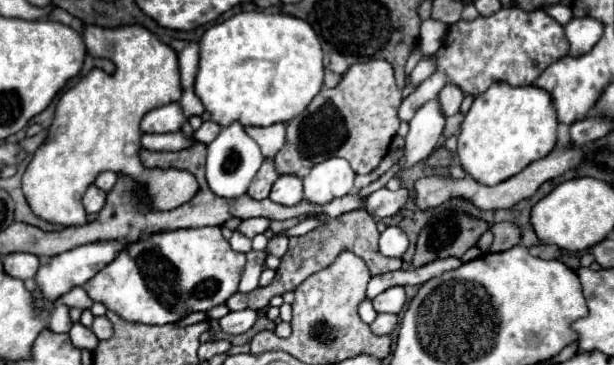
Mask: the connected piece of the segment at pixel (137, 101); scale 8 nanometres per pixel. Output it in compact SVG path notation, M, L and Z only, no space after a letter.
M141 25L119 29L127 29L127 39L125 51L119 53L117 71L107 75L101 69L91 69L73 89L61 95L49 135L35 151L23 175L23 193L31 211L53 225L73 227L87 223L81 199L95 177L107 169L127 175L143 187L151 211L171 211L191 201L197 193L197 179L191 173L179 169L147 169L139 156L142 148L139 122L143 115L181 99L177 53Z

